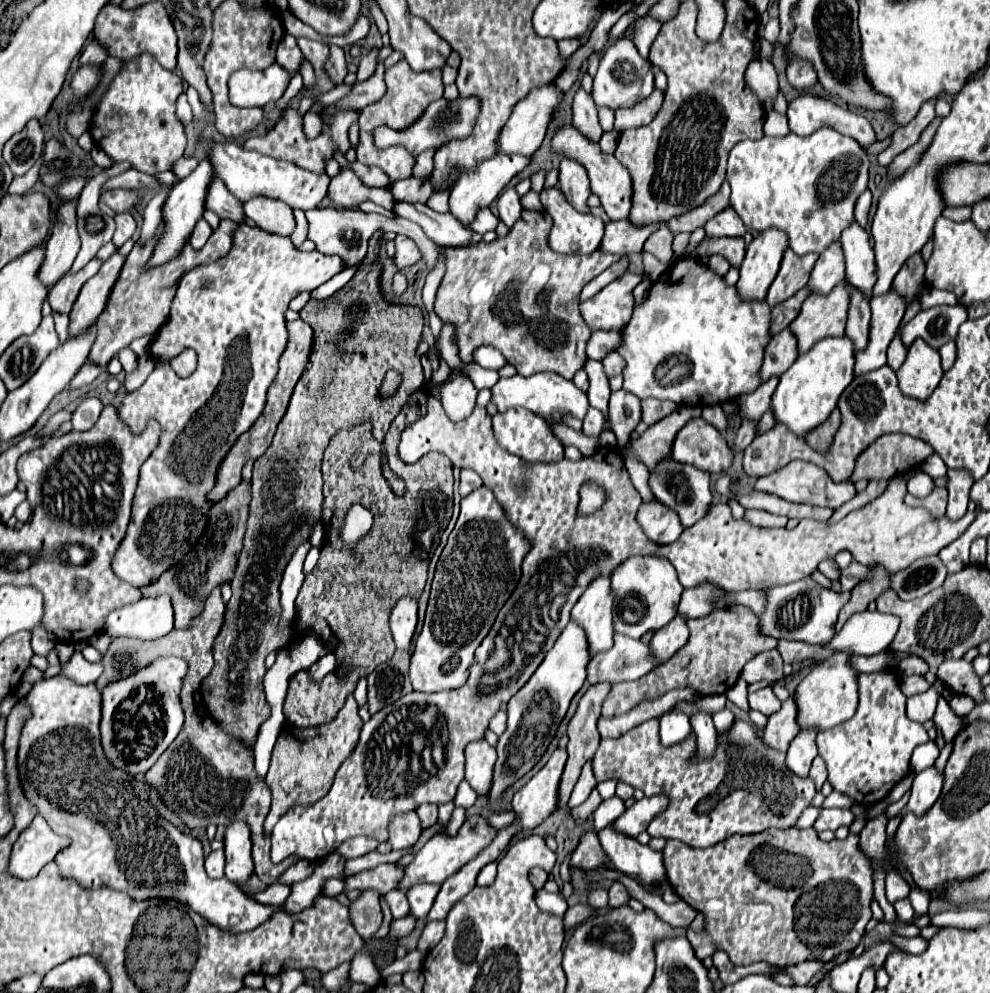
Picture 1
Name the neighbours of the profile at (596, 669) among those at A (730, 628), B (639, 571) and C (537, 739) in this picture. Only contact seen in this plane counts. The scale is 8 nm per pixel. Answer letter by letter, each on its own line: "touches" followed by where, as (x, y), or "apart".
A: touches (636, 678)
B: touches (627, 635)
C: touches (586, 668)

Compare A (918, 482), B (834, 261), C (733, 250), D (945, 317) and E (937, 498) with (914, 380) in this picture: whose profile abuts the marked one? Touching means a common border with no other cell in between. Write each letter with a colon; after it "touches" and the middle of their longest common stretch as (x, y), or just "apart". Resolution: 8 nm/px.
A: apart
B: apart
C: apart
D: touches (925, 342)
E: apart

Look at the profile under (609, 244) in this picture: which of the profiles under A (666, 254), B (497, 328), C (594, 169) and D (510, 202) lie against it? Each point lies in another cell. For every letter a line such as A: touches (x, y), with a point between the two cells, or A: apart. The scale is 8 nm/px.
A: touches (649, 236)
B: touches (609, 253)
C: touches (619, 219)
D: apart

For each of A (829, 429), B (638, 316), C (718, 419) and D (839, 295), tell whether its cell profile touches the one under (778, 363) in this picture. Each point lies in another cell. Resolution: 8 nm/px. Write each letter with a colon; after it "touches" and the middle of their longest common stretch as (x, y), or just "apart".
A: apart
B: touches (762, 359)
C: apart
D: touches (794, 340)

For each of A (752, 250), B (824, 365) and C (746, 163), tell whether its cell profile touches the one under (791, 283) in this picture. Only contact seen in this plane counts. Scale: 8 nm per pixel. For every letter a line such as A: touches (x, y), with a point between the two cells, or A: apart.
A: touches (777, 272)
B: apart
C: touches (802, 254)

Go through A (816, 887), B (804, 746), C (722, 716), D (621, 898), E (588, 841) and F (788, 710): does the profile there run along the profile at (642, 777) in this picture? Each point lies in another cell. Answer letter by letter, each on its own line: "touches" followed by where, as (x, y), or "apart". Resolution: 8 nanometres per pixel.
A: touches (727, 837)
B: touches (791, 770)
C: touches (730, 728)
D: apart
E: apart
F: touches (770, 746)

